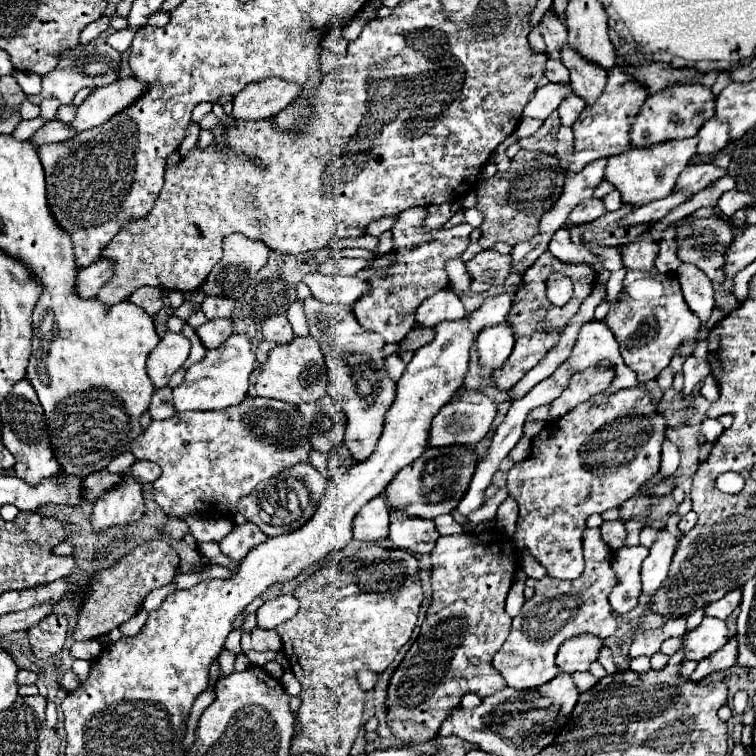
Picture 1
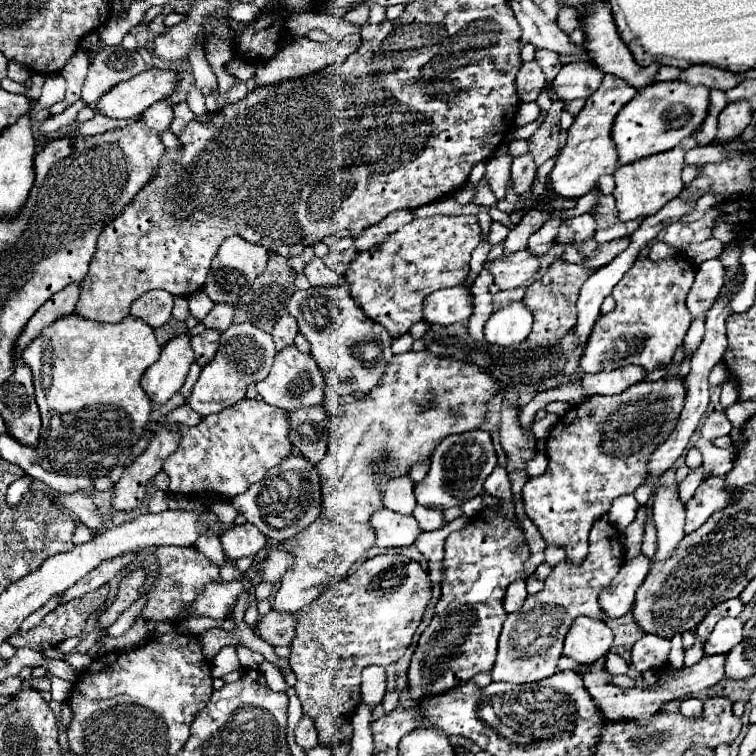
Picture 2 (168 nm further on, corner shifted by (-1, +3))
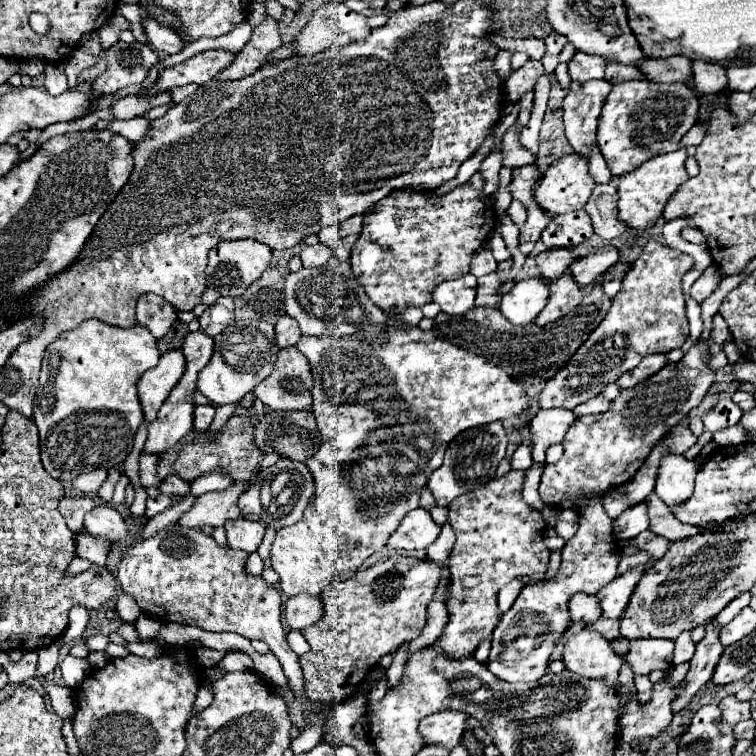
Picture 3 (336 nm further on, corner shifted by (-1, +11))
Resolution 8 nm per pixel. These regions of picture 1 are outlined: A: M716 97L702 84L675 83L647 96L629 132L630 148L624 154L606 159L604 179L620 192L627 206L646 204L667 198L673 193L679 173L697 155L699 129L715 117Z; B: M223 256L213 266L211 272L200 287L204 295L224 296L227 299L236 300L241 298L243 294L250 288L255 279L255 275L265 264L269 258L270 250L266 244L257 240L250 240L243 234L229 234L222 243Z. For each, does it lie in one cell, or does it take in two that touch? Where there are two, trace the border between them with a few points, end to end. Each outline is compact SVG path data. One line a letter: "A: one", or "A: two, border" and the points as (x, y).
A: two, border (697, 135), (683, 139), (671, 139), (668, 142), (644, 147), (630, 147)
B: one

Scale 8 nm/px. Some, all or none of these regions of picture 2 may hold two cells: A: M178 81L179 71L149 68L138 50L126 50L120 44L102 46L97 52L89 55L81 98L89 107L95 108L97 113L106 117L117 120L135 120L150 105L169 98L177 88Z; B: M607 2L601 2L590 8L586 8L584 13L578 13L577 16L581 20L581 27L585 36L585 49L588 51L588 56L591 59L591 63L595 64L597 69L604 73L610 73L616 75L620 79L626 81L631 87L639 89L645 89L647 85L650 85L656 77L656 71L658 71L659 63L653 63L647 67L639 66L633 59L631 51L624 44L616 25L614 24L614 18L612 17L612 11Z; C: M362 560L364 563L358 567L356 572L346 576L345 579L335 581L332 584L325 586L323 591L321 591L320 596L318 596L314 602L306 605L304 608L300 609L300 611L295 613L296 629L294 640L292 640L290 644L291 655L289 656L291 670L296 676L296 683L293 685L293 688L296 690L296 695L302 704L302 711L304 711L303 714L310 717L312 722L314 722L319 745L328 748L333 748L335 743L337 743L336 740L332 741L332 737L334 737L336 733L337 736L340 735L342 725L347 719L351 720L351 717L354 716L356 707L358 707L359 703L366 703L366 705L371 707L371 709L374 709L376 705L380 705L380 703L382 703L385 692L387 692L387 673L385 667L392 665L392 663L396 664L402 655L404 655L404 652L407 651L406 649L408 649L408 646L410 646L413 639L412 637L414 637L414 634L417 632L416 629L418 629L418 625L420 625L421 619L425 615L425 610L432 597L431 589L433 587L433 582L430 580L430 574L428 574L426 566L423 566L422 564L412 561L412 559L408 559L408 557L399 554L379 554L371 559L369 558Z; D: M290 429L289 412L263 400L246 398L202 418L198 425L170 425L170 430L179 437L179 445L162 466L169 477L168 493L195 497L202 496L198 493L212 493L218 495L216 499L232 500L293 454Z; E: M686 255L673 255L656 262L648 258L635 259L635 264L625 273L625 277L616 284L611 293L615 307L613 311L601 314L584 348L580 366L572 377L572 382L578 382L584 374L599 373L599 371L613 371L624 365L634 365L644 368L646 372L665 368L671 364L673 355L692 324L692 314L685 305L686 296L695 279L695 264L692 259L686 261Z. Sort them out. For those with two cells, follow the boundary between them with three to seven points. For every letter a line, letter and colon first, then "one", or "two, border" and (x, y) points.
A: two, border (148, 68), (137, 72), (129, 79), (114, 84), (95, 103), (95, 107)
B: one
C: two, border (384, 668), (376, 664), (369, 664), (361, 672), (361, 701)
D: one
E: one

